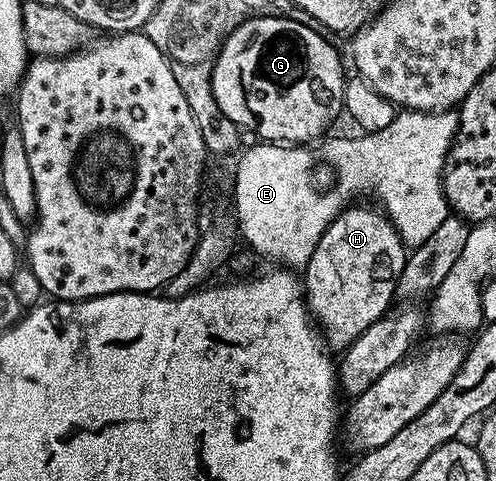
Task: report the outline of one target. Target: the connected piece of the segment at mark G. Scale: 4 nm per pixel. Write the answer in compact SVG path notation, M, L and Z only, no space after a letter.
M249 17L226 36L210 73L216 107L243 130L255 129L266 143L310 141L320 136L338 116L343 116L348 80L348 74L342 70L341 55L321 35L313 24L304 21Z

